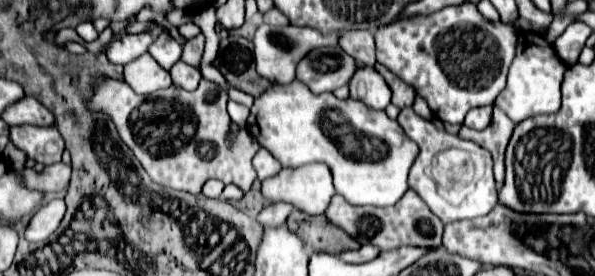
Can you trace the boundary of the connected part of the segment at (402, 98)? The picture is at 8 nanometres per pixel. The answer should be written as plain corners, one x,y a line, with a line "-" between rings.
379,62
375,64
375,70
385,78
387,86
391,88
391,102
393,102
395,106
399,106
399,108
413,106
415,90
413,90
409,84
405,84
399,76
391,74
391,70
387,70
387,66
383,66
383,64
379,64

